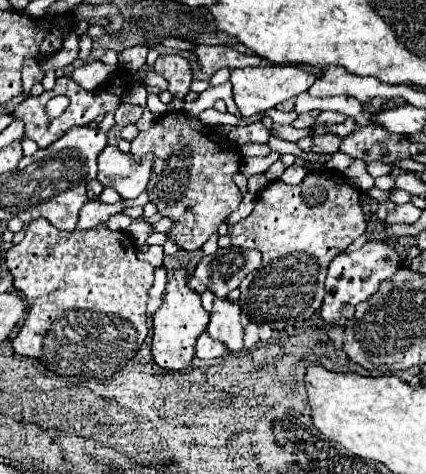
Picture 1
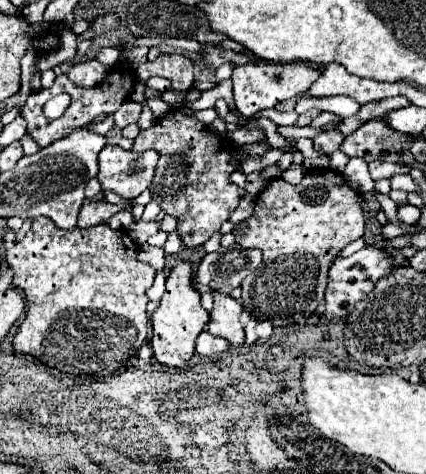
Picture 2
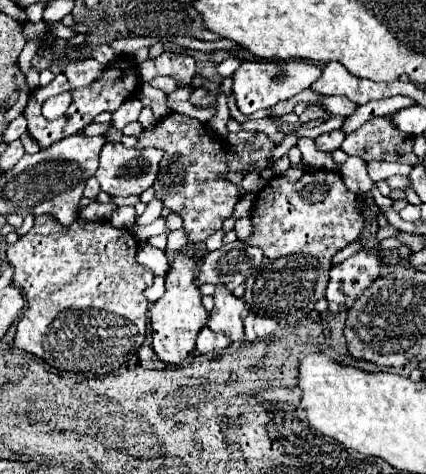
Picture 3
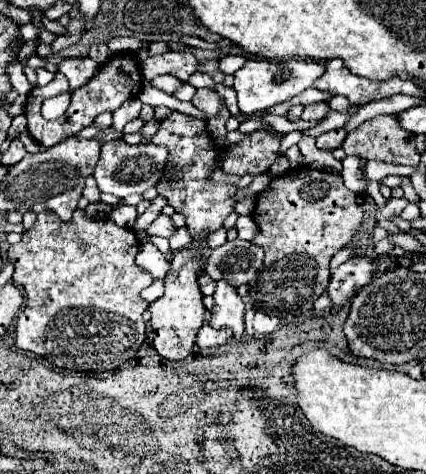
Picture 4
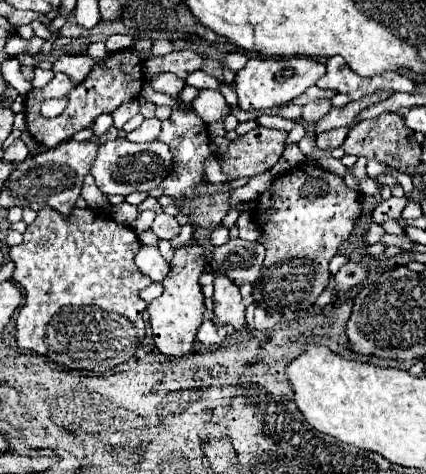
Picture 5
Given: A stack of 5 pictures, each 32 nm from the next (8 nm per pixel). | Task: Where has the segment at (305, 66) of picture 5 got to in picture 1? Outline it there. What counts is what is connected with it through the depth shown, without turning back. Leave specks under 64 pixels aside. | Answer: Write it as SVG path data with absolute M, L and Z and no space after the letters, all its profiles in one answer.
M276 64L258 66L258 68L242 68L242 70L238 68L238 70L232 70L232 74L230 74L234 102L236 102L238 110L242 112L242 116L246 116L246 118L250 118L252 114L258 114L258 112L266 112L266 110L274 108L276 104L306 92L314 84L314 80L316 80L316 76L306 72L304 66L276 66Z

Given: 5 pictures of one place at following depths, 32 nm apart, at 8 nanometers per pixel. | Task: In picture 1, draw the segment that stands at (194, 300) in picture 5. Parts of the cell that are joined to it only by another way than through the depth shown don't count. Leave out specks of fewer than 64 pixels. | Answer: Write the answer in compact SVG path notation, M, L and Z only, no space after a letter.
M174 270L174 276L166 284L166 294L162 306L152 316L154 322L154 336L152 336L152 356L156 364L164 370L182 372L190 366L194 358L194 344L208 326L208 312L200 304L200 294L192 292L186 286L186 270Z

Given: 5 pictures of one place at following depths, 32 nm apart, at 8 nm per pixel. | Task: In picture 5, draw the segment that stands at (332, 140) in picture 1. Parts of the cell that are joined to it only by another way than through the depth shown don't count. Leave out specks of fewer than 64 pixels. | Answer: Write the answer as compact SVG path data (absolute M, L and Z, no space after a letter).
M336 128L336 130L330 130L330 132L318 134L316 136L316 146L318 148L324 148L324 150L338 148L338 146L342 146L346 134L348 134L348 128Z

